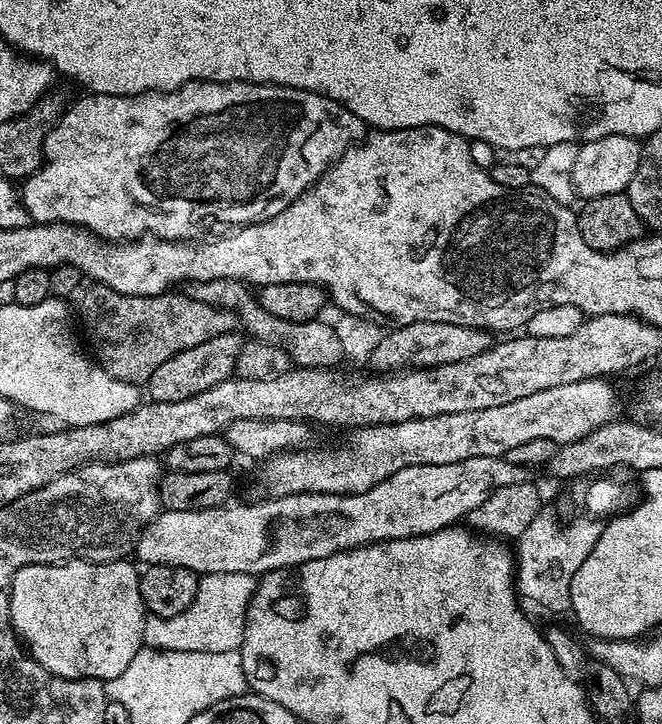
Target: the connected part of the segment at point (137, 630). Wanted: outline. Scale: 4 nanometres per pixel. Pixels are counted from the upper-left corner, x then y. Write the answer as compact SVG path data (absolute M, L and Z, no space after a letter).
M128 558L105 564L66 560L63 564L22 566L7 594L12 628L28 655L64 680L107 682L118 678L134 654L145 647L146 609L135 566Z

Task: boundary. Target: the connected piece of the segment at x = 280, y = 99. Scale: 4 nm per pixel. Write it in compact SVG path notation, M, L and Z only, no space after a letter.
M195 80L192 84L184 84L180 88L175 88L169 92L157 92L155 90L150 92L143 92L137 96L98 96L95 94L84 94L81 100L76 100L73 104L69 103L65 107L60 121L55 124L48 132L48 136L44 140L44 162L40 165L40 169L27 177L23 181L22 187L19 189L18 195L20 203L28 212L29 221L37 224L77 224L80 228L85 228L88 232L93 232L95 236L101 236L104 240L113 242L127 242L129 240L139 240L145 234L149 236L156 236L159 240L187 240L189 242L195 241L203 228L212 228L215 224L232 224L228 226L243 226L245 224L257 224L260 220L269 220L274 218L282 210L286 210L286 206L290 206L297 200L308 188L311 188L321 176L324 171L335 162L339 160L343 152L347 152L353 144L365 139L366 125L363 120L359 120L356 115L350 111L345 104L340 104L336 100L326 98L317 92L307 92L301 88L279 88L277 84L253 84L247 80L235 80L229 84L222 82L214 82L213 80Z

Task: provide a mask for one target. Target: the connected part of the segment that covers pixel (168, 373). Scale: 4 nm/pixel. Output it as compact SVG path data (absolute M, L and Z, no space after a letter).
M239 331L218 334L218 338L202 342L202 346L190 346L190 350L174 354L174 358L166 358L166 362L150 374L146 382L147 395L158 402L182 402L194 398L194 394L202 394L202 390L210 390L210 386L218 386L218 382L233 379L242 347L240 336Z

